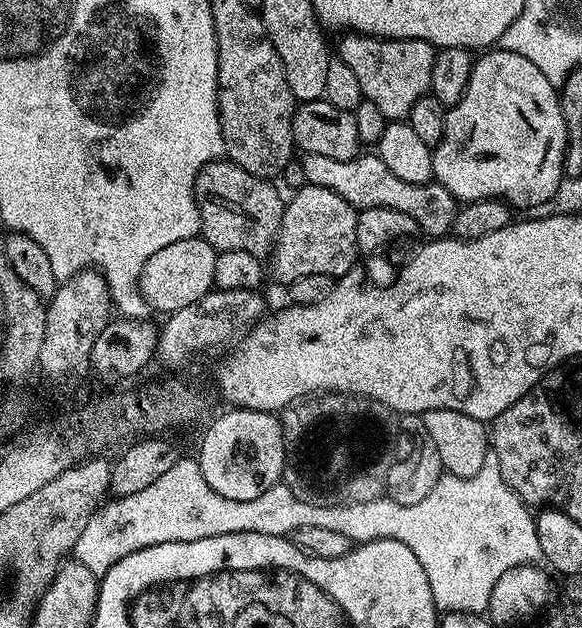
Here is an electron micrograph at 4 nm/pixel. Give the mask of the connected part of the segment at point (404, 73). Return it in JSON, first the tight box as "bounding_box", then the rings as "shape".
{"bounding_box":[337,32,436,121],"shape":[[[348,32],[339,41],[337,57],[343,60],[358,80],[364,101],[377,103],[388,121],[402,121],[409,115],[417,99],[428,96],[433,79],[436,46],[421,39],[388,39]]]}

